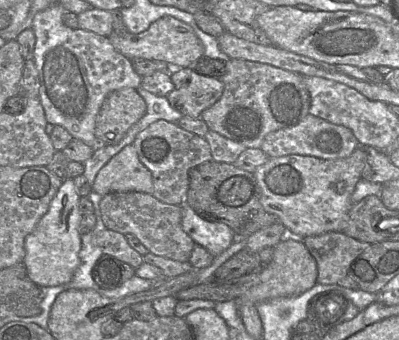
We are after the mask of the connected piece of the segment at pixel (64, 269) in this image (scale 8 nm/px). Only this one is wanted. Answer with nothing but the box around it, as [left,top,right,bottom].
[23,178,82,287]

